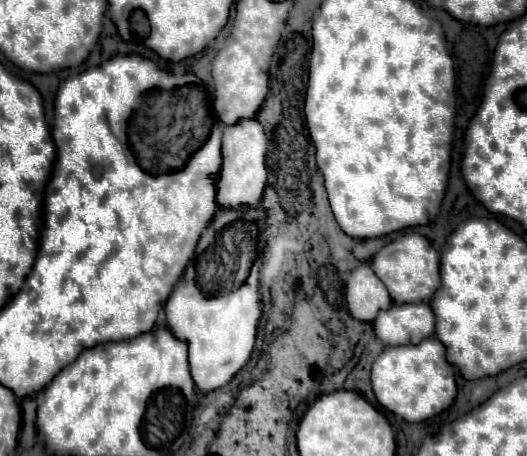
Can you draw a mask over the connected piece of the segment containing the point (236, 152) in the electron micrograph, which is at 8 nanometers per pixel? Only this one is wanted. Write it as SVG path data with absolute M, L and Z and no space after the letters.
M255 119L239 121L231 127L223 129L223 165L219 177L215 179L215 201L221 209L239 209L239 207L255 207L261 199L265 181L267 181L267 167L265 167L265 153L267 153L267 137L263 127Z

